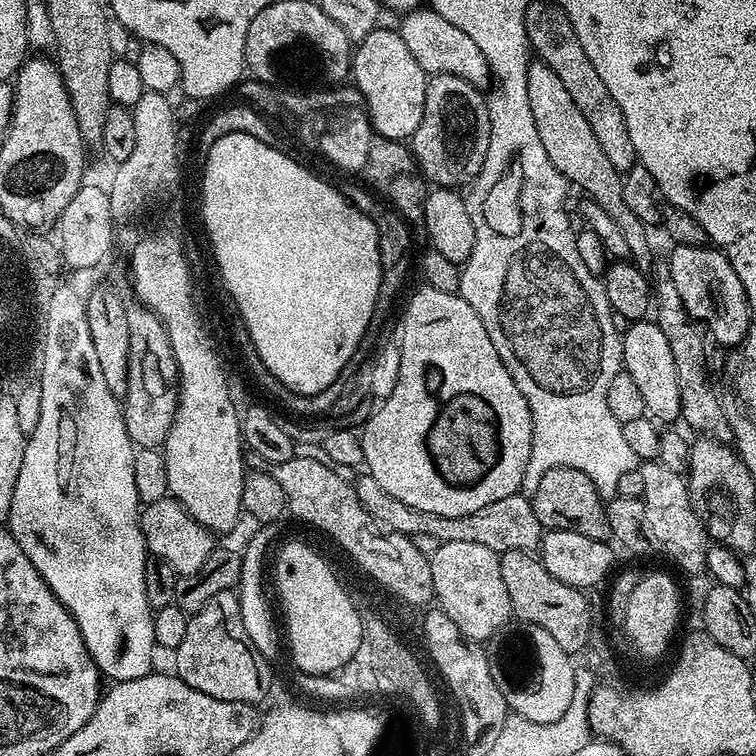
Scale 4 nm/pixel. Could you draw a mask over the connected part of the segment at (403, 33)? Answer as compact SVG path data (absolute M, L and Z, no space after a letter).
M421 6L405 12L399 17L398 31L402 42L410 49L410 54L418 61L418 66L429 76L437 74L454 74L474 87L484 90L492 80L492 71L486 62L486 54L478 50L478 42L474 42L465 32L458 30L454 22L446 22L442 14L433 12L431 7Z

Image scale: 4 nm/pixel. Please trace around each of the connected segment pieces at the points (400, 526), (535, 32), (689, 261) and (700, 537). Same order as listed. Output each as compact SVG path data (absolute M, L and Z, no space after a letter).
M361 475L354 487L362 506L378 523L392 532L400 532L403 536L414 534L434 534L441 542L482 542L482 546L490 546L490 550L501 553L506 550L522 550L532 552L539 549L542 529L532 509L532 501L523 494L498 498L498 502L490 502L490 506L482 506L482 510L474 510L474 514L466 514L458 518L446 518L442 514L426 514L426 510L414 510L414 506L406 506L406 502L398 502L374 478Z
M529 3L527 10L524 11L524 25L531 51L543 60L546 66L550 66L550 70L554 70L558 78L562 78L570 98L574 98L578 110L586 114L586 122L590 122L590 130L594 130L606 158L610 158L610 162L621 174L630 171L638 161L634 142L630 142L630 130L626 130L626 118L622 118L622 110L618 110L614 94L606 90L606 82L598 78L598 70L590 66L590 58L586 58L586 50L582 50L582 42L578 42L578 34L574 34L574 26L560 9L559 3Z
M677 244L672 250L666 257L666 263L670 278L674 278L674 286L678 286L682 306L686 311L702 317L702 323L711 339L713 336L718 343L725 344L725 349L735 348L743 342L744 335L753 323L753 313L748 306L742 278L734 274L734 266L730 266L723 252L715 246Z
M658 460L645 465L643 463L638 471L642 474L642 499L647 508L650 526L661 542L663 553L667 553L682 571L688 574L702 574L705 571L708 535L689 500L685 477L670 470Z

